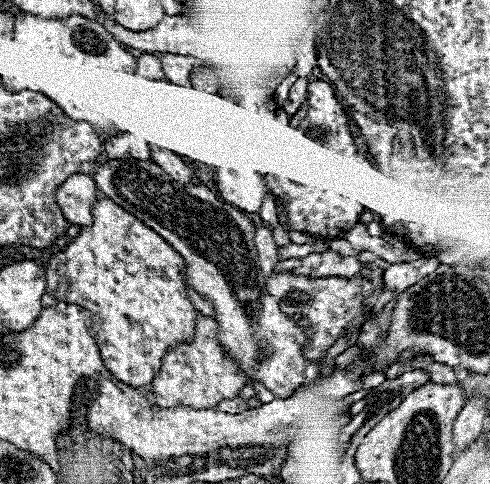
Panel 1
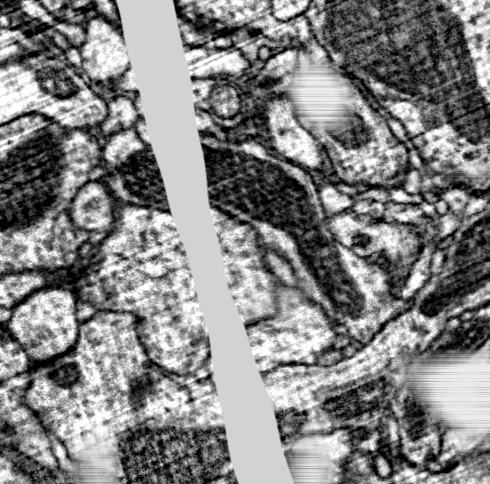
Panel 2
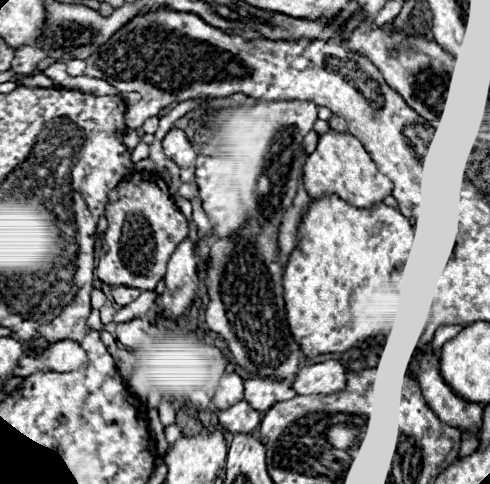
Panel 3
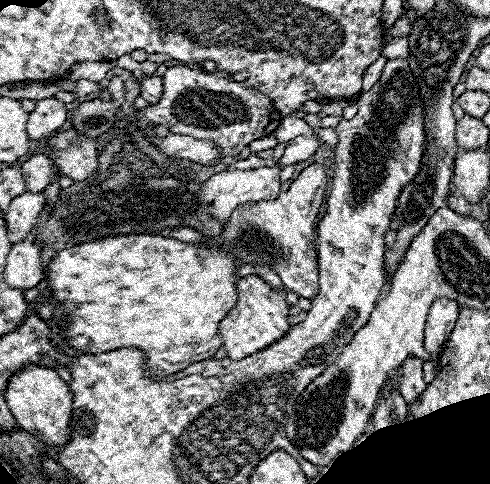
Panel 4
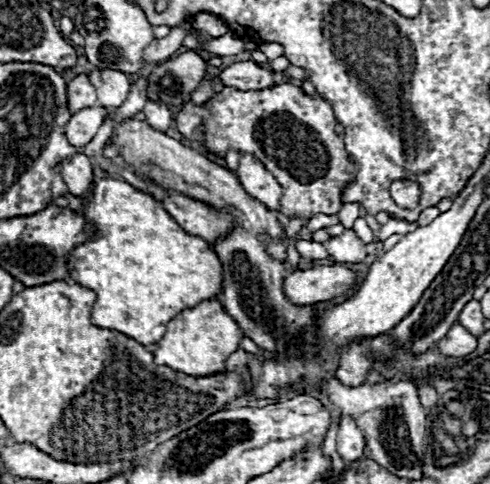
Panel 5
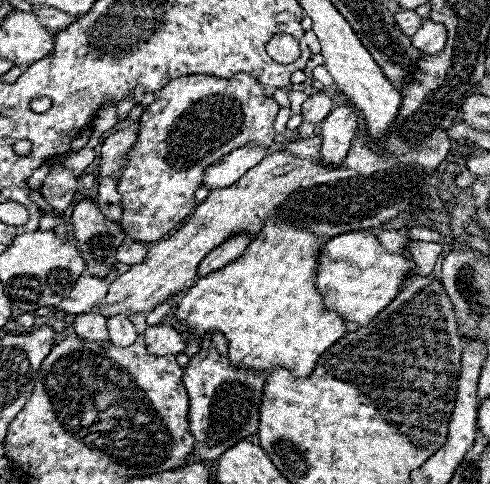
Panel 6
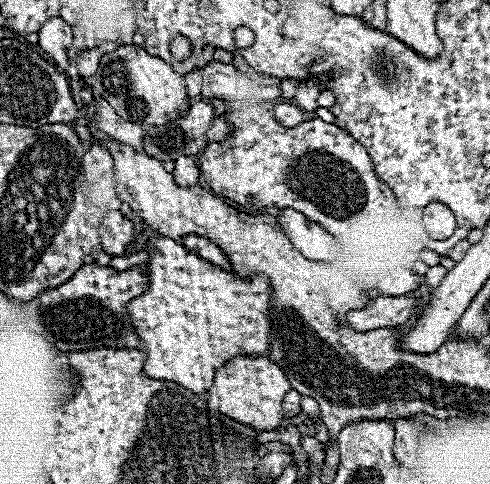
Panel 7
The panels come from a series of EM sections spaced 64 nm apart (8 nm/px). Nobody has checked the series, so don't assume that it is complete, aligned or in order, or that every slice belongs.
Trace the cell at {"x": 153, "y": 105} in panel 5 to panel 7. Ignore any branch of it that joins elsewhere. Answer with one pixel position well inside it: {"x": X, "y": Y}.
{"x": 187, "y": 174}

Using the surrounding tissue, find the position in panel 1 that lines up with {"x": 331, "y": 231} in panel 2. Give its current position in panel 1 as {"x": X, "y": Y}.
{"x": 261, "y": 280}

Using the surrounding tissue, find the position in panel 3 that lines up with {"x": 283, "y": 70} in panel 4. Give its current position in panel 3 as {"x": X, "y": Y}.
{"x": 92, "y": 168}

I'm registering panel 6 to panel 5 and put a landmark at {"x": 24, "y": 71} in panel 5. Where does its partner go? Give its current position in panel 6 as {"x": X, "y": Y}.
{"x": 47, "y": 374}

